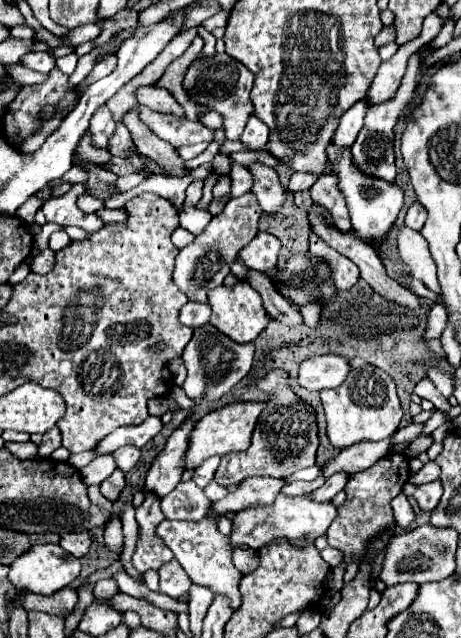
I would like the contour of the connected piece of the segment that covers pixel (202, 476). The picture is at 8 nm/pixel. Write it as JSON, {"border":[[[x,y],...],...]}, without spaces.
{"border":[[[210,457],[210,459],[206,459],[196,471],[194,471],[194,483],[198,485],[198,487],[206,487],[212,479],[214,479],[214,473],[216,473],[216,469],[218,469],[218,463],[220,463],[220,457]]]}

